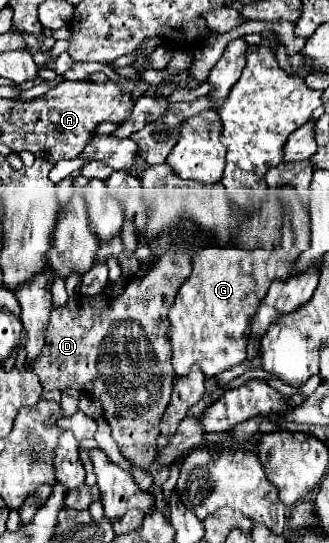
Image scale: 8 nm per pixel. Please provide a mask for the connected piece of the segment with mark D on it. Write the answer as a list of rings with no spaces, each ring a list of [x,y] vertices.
[[[167,251],[155,265],[147,271],[143,279],[131,279],[125,291],[115,299],[105,299],[105,293],[95,297],[69,299],[65,307],[55,307],[51,311],[51,321],[47,327],[45,347],[41,355],[33,361],[33,371],[39,375],[45,391],[51,389],[77,389],[89,391],[103,405],[103,417],[111,427],[111,435],[119,445],[123,457],[127,457],[135,467],[147,467],[157,455],[159,423],[169,405],[173,389],[173,365],[171,365],[171,341],[169,341],[169,307],[183,281],[191,275],[191,257],[185,251]]]

